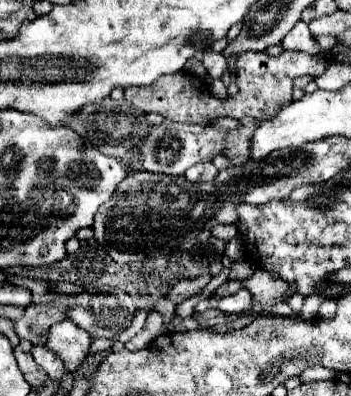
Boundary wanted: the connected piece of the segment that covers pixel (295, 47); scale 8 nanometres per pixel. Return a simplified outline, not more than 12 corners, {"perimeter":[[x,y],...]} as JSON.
{"perimeter":[[304,21],[284,37],[288,51],[308,53],[326,63],[328,53],[314,41]]}

